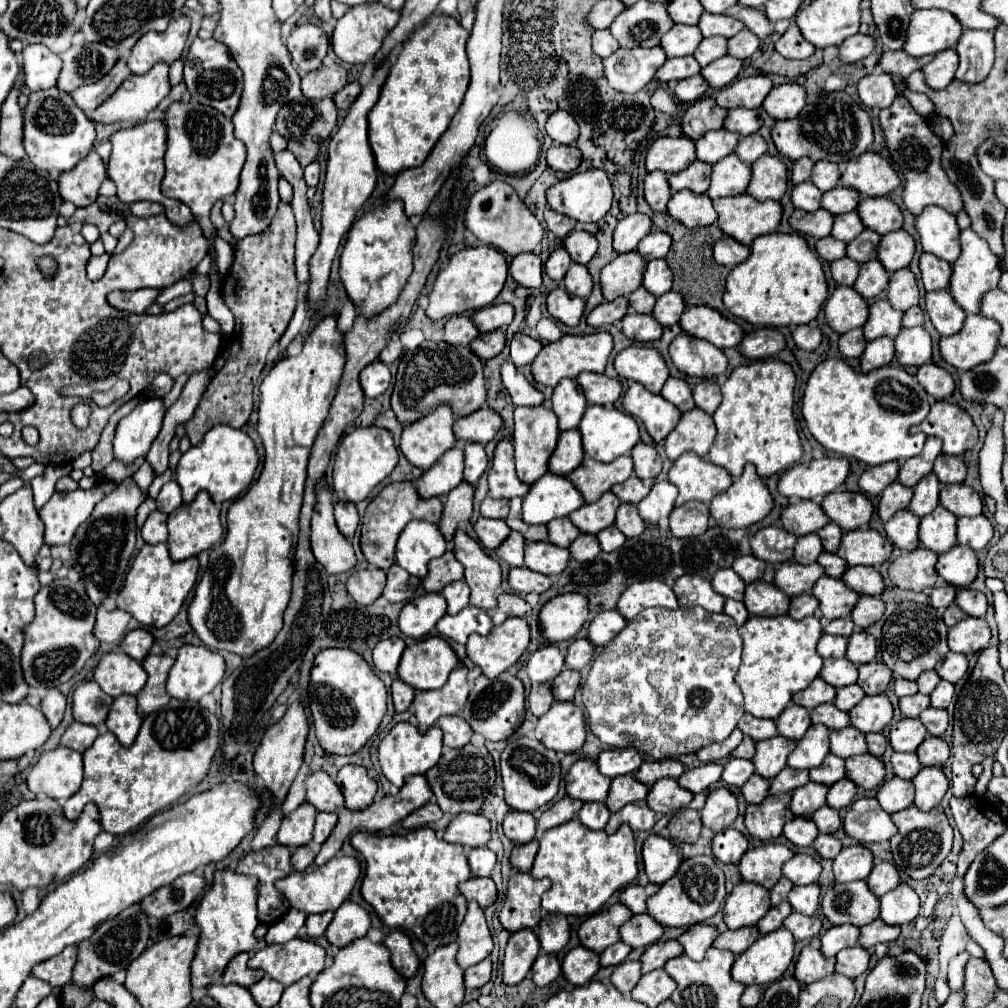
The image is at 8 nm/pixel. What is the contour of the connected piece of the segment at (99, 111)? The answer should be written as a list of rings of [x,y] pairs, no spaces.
[[[159,61],[159,65],[153,65],[145,75],[131,75],[127,81],[123,81],[123,85],[91,113],[91,119],[99,123],[143,119],[149,111],[153,111],[169,95],[169,91],[171,91],[169,65],[163,65],[163,61]]]

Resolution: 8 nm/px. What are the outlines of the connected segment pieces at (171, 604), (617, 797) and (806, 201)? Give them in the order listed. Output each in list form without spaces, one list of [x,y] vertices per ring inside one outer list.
[[[165,543],[143,545],[131,563],[131,569],[125,575],[125,583],[123,589],[119,591],[117,605],[119,609],[129,611],[145,627],[165,627],[175,619],[189,591],[195,587],[197,571],[199,571],[197,557],[177,563],[169,557]]]
[[[633,775],[615,777],[611,781],[611,789],[609,789],[609,795],[607,795],[607,807],[609,807],[611,813],[617,813],[627,803],[635,803],[635,801],[645,799],[647,793],[649,793],[649,785],[635,781]]]
[[[803,181],[803,183],[795,185],[795,189],[791,193],[791,201],[793,201],[795,209],[807,209],[807,211],[821,209],[821,197],[823,197],[823,193],[819,189],[815,189],[815,185],[811,181]]]

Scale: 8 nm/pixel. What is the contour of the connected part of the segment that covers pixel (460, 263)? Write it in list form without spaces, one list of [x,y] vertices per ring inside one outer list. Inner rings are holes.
[[[475,247],[475,249],[463,249],[455,253],[449,259],[449,265],[435,279],[433,291],[429,293],[429,307],[425,311],[427,317],[439,321],[443,317],[461,315],[465,311],[477,311],[481,307],[491,305],[501,293],[507,273],[509,267],[503,253],[499,253],[493,247]]]

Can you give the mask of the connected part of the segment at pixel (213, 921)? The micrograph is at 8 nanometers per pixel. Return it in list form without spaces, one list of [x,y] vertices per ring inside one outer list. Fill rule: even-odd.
[[[217,871],[213,887],[203,895],[195,921],[201,927],[199,945],[191,963],[191,985],[205,989],[213,983],[221,983],[221,975],[229,961],[239,953],[253,953],[259,945],[255,937],[257,921],[257,881],[255,877],[239,875],[235,871]]]

